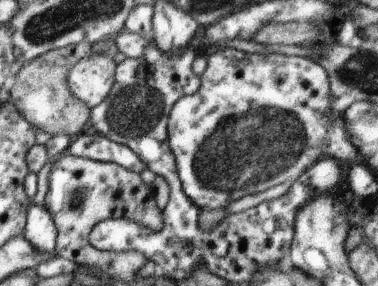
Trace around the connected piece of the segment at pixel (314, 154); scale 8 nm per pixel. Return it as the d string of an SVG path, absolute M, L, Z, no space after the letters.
M221 47L211 49L206 54L207 67L200 77L200 88L198 92L180 97L170 111L167 122L168 144L170 150L176 159L176 168L178 176L182 184L182 190L186 196L200 211L202 210L218 210L230 206L232 202L242 198L243 196L265 191L283 182L293 183L300 178L313 164L318 162L320 158L332 157L348 162L350 165L358 162L358 151L356 146L348 140L346 128L344 128L343 116L332 116L330 112L332 95L330 92L330 83L326 70L316 64L314 60L301 56L287 56L286 54L259 54L249 53L230 47Z

